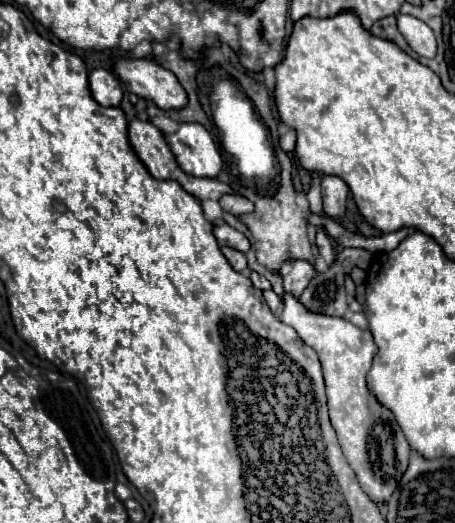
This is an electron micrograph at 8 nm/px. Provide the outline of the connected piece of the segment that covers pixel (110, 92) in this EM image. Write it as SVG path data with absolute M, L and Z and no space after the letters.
M96 68L90 74L90 90L100 106L118 106L122 100L120 82L104 68Z

